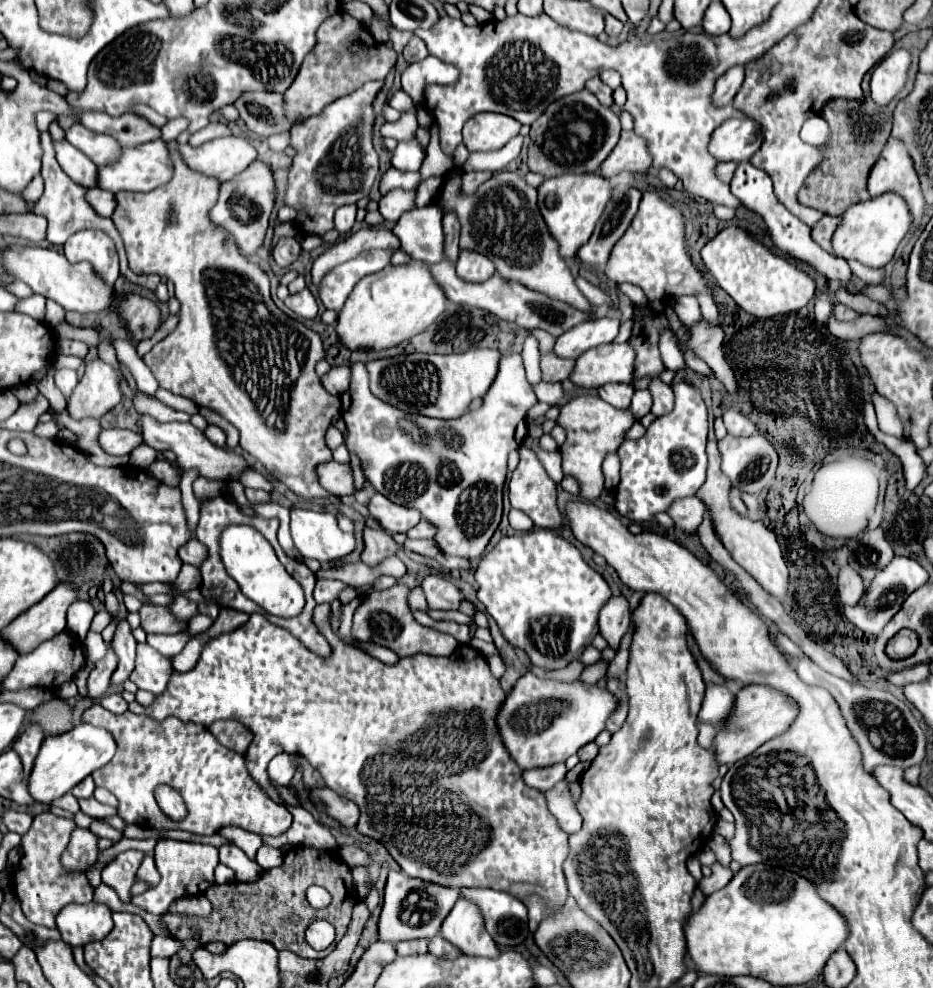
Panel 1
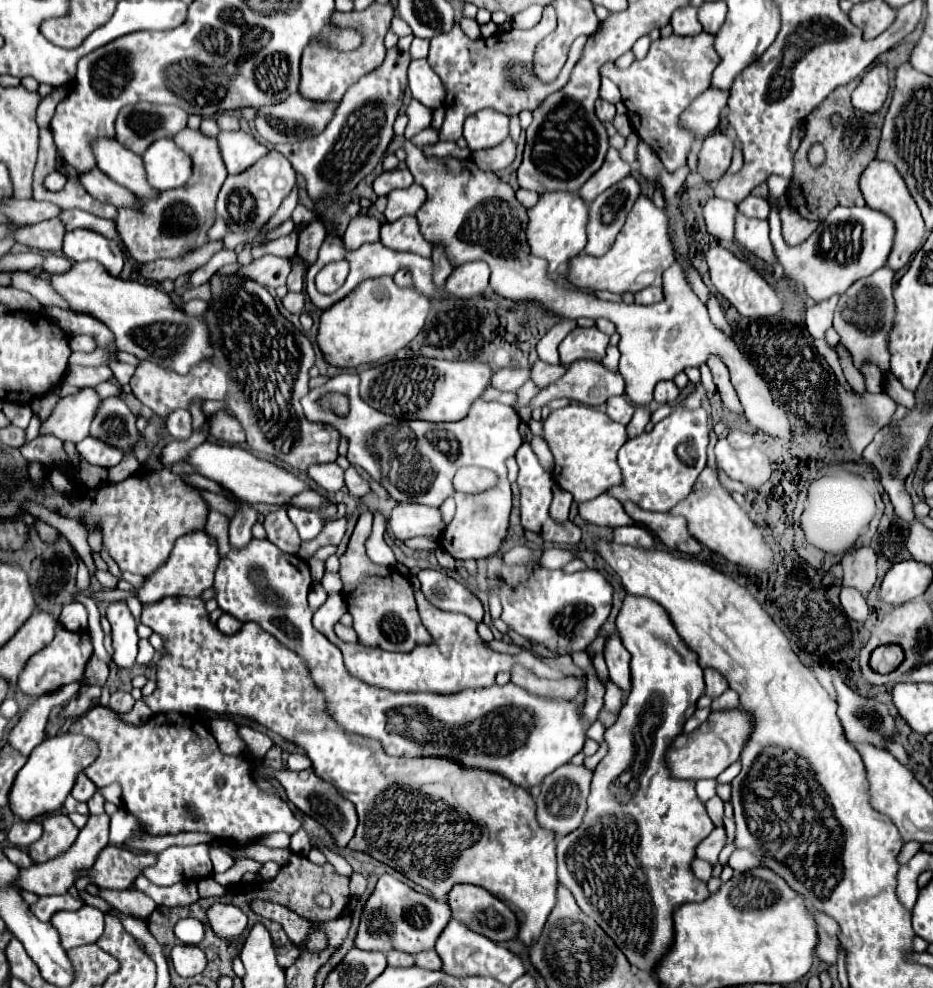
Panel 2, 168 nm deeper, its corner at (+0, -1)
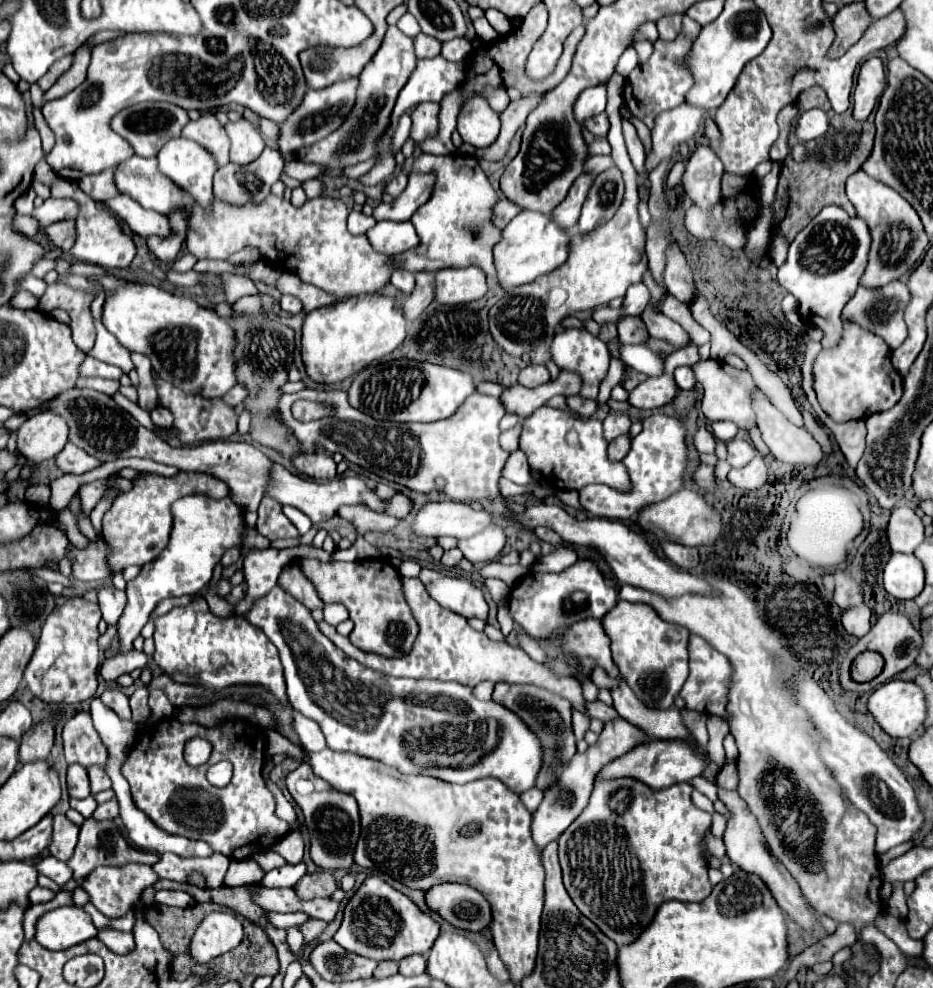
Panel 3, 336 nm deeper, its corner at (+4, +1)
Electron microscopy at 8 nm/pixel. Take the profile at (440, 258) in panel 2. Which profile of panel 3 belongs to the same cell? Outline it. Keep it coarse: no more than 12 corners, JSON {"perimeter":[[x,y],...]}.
{"perimeter":[[416,273],[416,287],[404,303],[412,321],[434,301],[434,275]]}

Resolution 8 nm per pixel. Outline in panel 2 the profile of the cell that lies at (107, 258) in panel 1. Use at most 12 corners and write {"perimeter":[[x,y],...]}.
{"perimeter":[[90,229],[64,237],[70,261],[94,259],[120,275],[124,253],[118,243]]}

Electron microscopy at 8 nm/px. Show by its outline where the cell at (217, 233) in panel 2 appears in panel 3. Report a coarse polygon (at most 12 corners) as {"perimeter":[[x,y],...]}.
{"perimeter":[[170,139],[158,171],[212,209],[214,159],[198,143]]}

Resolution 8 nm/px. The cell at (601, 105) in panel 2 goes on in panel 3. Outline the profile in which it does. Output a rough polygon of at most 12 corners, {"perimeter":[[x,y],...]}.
{"perimeter":[[606,113],[584,121],[590,133],[606,135],[610,127]]}

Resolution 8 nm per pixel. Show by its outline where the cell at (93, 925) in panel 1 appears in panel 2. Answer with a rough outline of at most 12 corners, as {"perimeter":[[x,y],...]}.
{"perimeter":[[90,905],[58,911],[56,927],[66,951],[96,943],[104,913]]}

